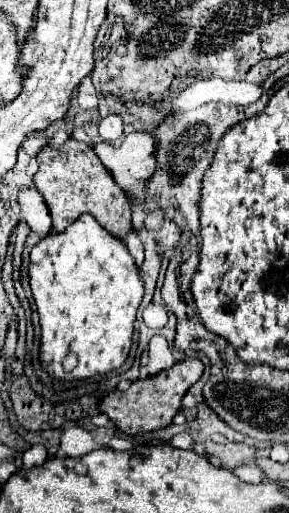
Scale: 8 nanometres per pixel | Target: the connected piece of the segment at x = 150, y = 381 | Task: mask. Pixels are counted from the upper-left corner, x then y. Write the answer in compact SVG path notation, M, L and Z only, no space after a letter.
M200 359L180 361L172 369L164 371L156 377L148 377L144 381L130 383L130 387L126 391L114 391L114 393L106 395L100 401L100 411L104 415L108 415L114 421L114 425L126 435L138 435L138 431L164 429L172 423L172 417L180 411L182 397L186 395L190 385L194 385L200 379L202 371L204 371L204 365Z

